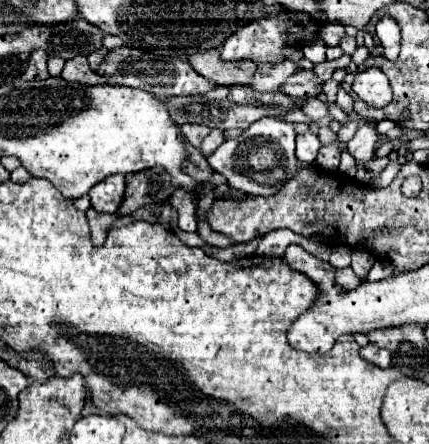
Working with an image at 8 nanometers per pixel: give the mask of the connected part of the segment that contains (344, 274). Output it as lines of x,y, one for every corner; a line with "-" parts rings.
339,268
337,270
337,284
345,286
345,288
355,288
355,286
359,286
359,278
353,274
351,268

